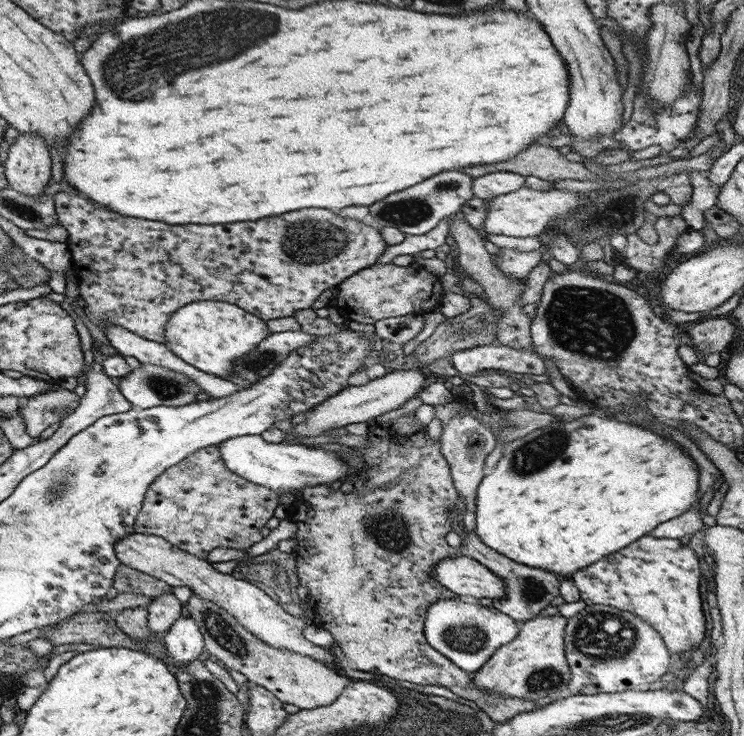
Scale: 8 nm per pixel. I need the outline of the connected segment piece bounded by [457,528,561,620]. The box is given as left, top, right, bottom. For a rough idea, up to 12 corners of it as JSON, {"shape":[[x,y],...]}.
{"shape":[[473,531],[457,549],[504,580],[494,608],[514,620],[558,601],[557,575],[514,562]]}

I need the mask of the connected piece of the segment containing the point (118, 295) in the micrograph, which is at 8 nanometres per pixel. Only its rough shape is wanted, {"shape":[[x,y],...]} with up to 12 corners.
{"shape":[[52,197],[99,328],[165,345],[196,300],[265,321],[389,248],[308,208],[228,226]]}

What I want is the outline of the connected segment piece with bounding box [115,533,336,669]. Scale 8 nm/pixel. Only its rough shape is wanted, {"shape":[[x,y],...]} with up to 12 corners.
{"shape":[[153,534],[116,541],[118,560],[226,609],[264,643],[336,669],[304,638],[315,620]]}

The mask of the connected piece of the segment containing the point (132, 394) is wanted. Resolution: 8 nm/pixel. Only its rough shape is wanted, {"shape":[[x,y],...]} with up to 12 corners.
{"shape":[[140,364],[120,377],[137,409],[182,406],[207,398],[170,367]]}

